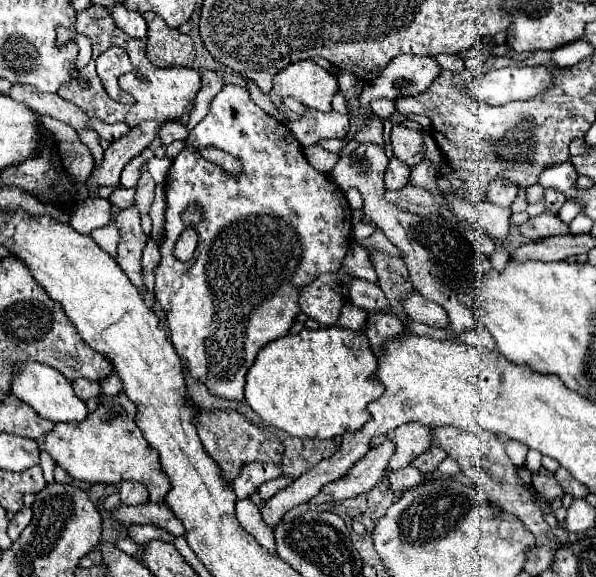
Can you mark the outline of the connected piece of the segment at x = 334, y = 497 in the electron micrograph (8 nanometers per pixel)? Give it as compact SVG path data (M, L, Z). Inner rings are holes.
M390 439L380 447L372 447L362 459L354 463L354 467L342 479L336 479L334 483L322 487L322 491L310 503L332 503L370 491L384 479L392 453L394 443Z

